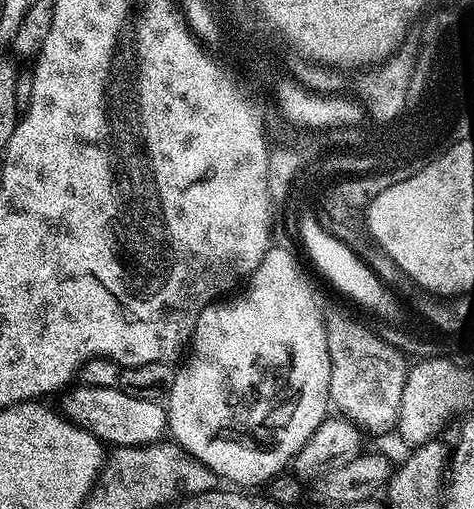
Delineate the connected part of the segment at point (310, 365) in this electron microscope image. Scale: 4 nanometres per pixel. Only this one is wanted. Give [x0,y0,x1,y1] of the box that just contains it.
[167,247,331,489]

